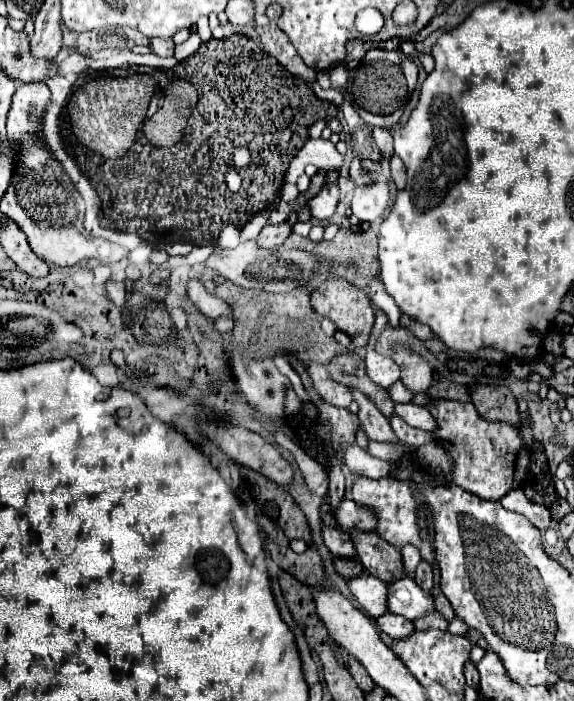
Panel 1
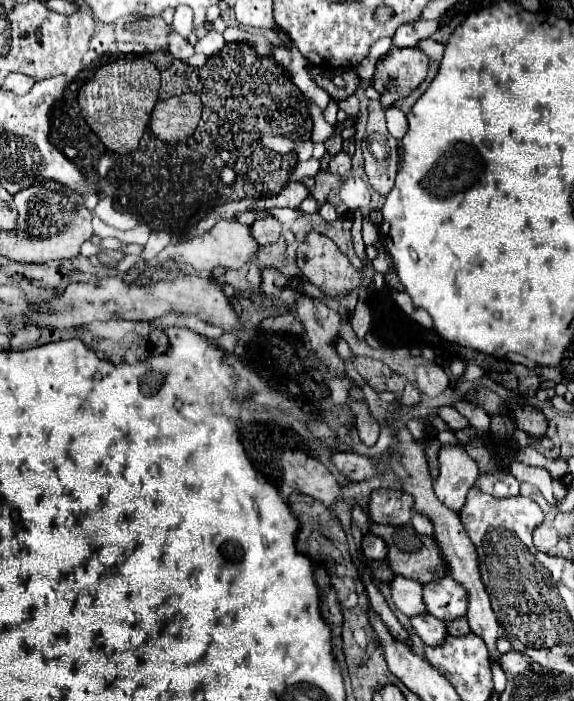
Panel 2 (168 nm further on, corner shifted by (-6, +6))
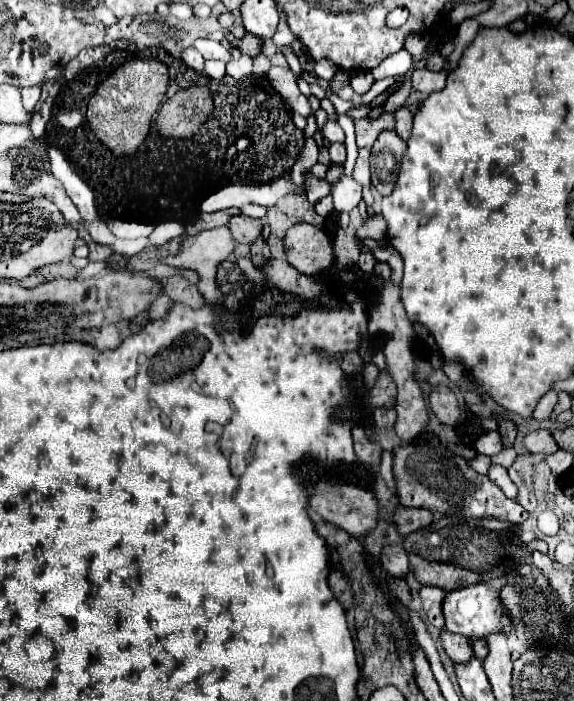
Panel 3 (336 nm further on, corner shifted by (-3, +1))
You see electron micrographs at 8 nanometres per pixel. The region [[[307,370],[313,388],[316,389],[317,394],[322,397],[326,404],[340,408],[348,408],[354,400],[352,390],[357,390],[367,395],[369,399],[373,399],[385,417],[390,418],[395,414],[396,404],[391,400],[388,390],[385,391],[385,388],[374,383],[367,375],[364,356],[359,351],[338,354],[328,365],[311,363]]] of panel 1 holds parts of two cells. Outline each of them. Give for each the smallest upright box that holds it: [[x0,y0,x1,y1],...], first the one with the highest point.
[[326,351,396,418],[308,363,353,408]]

